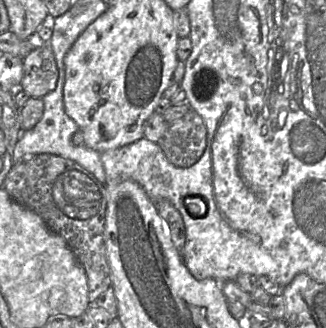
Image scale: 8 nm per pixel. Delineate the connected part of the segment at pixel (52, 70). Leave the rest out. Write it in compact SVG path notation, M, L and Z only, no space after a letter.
M50 45L36 47L23 58L21 90L29 97L42 98L55 90L58 68Z

